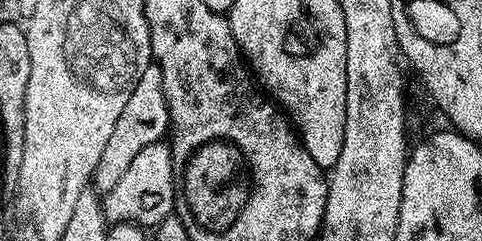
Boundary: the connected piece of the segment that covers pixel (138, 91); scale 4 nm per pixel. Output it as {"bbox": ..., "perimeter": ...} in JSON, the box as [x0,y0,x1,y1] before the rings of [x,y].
{"bbox":[94,65,172,193],"perimeter":[[[153,65],[142,73],[134,93],[130,93],[130,101],[126,101],[126,109],[122,109],[122,117],[118,125],[114,125],[114,133],[110,133],[110,141],[106,141],[106,149],[102,149],[102,157],[96,166],[94,187],[97,192],[106,193],[118,185],[118,180],[125,176],[126,169],[134,162],[146,145],[161,142],[169,134],[172,118],[168,112],[168,102],[162,83],[162,73],[159,67]]]}

